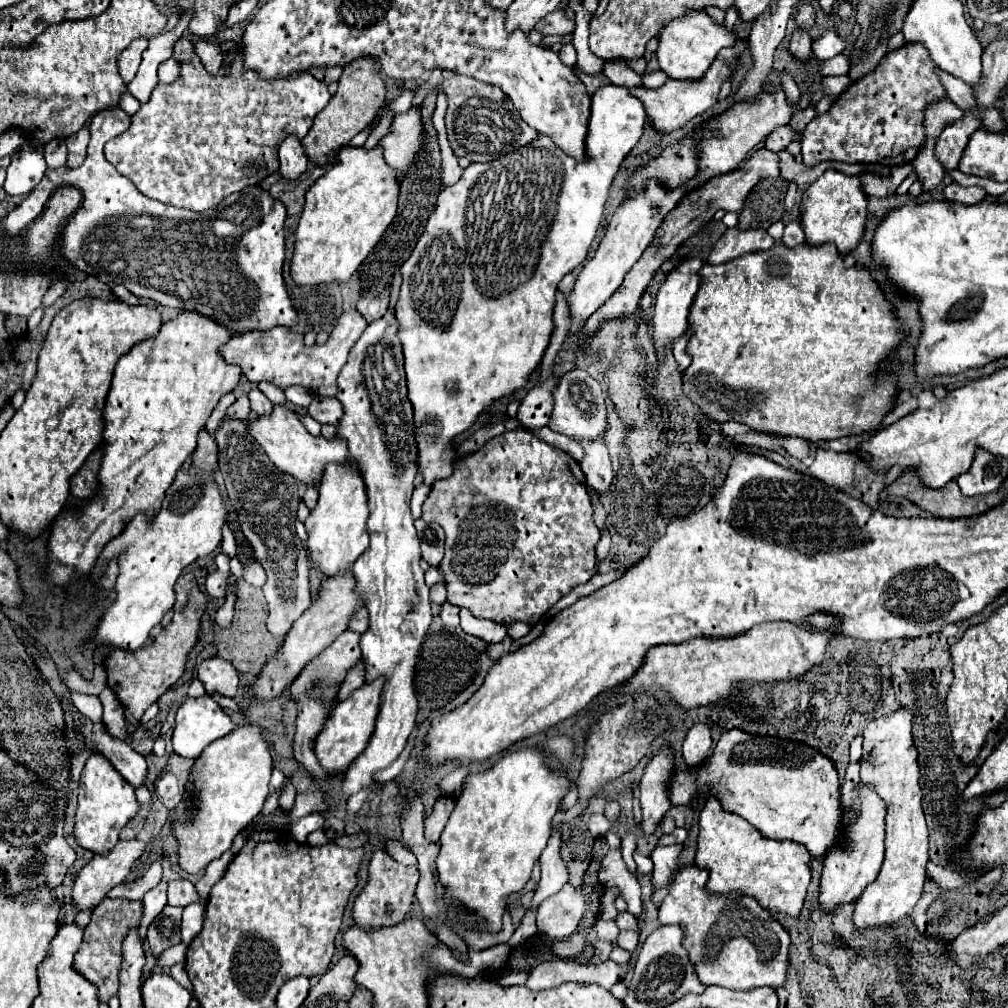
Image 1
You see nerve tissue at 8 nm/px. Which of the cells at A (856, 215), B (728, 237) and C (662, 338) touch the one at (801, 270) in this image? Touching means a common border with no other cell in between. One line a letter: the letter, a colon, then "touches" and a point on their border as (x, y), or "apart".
A: touches (826, 243)
B: touches (740, 255)
C: touches (695, 295)

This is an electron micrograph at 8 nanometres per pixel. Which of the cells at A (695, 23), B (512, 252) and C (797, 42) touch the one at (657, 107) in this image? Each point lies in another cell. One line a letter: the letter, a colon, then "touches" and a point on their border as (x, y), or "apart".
A: touches (707, 68)
B: touches (641, 102)
C: apart

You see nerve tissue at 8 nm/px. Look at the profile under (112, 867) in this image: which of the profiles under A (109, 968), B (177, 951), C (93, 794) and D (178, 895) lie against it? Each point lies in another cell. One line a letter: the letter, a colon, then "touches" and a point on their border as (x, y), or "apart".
A: touches (99, 902)
B: apart
C: touches (110, 849)
D: apart

